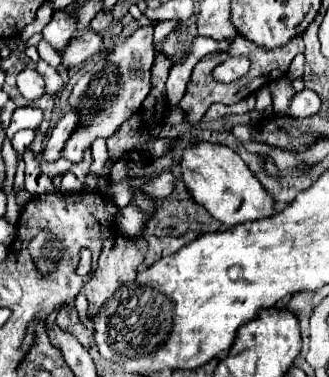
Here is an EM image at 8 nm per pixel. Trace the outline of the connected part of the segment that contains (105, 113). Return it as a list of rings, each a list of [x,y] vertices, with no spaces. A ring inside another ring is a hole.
[[[140,27],[132,37],[128,37],[122,45],[118,45],[110,55],[100,59],[92,71],[86,71],[72,89],[68,99],[70,107],[80,113],[82,127],[78,127],[72,137],[68,139],[62,157],[70,159],[72,163],[80,163],[84,149],[92,145],[94,139],[104,137],[108,139],[126,119],[130,119],[150,93],[150,69],[154,63],[154,43],[152,33],[146,33],[146,27]],[[94,87],[106,87],[106,91]]]

